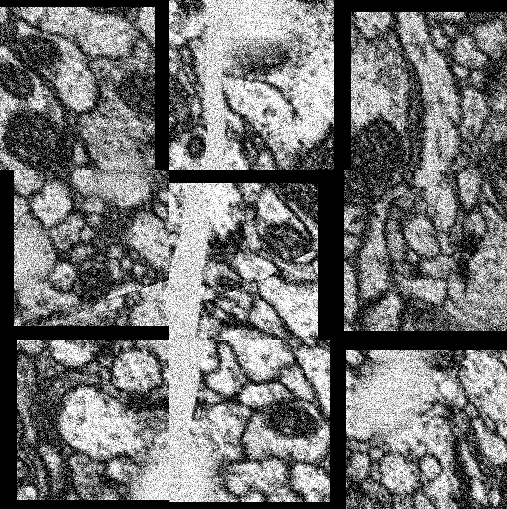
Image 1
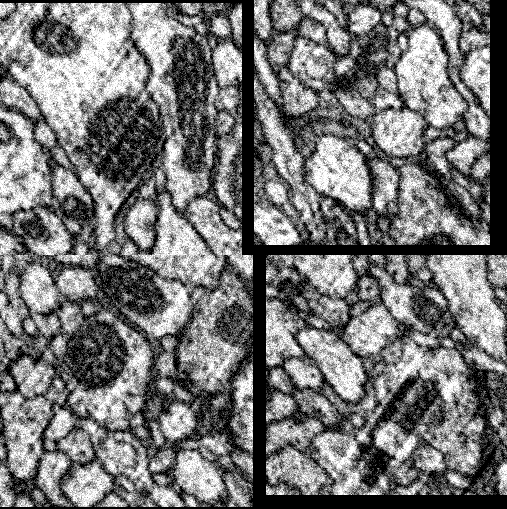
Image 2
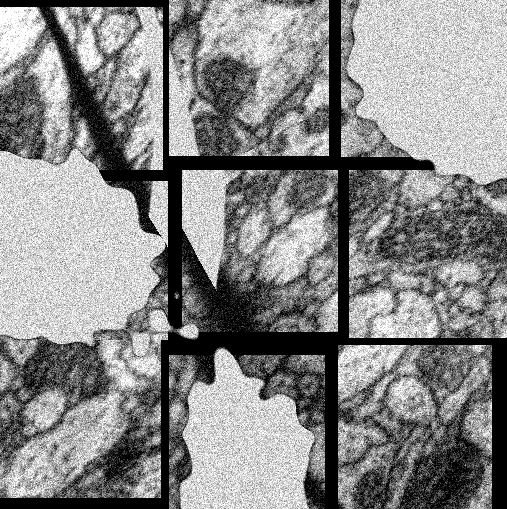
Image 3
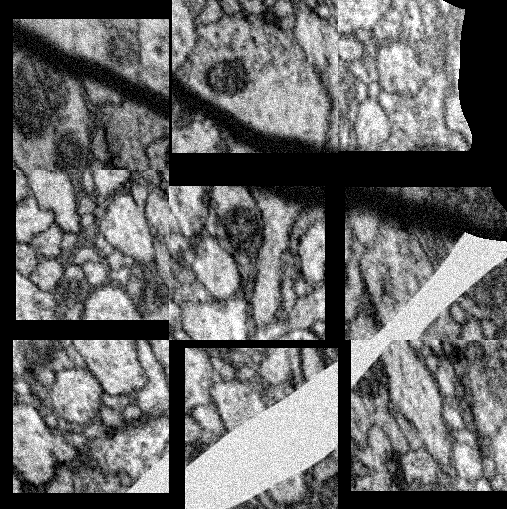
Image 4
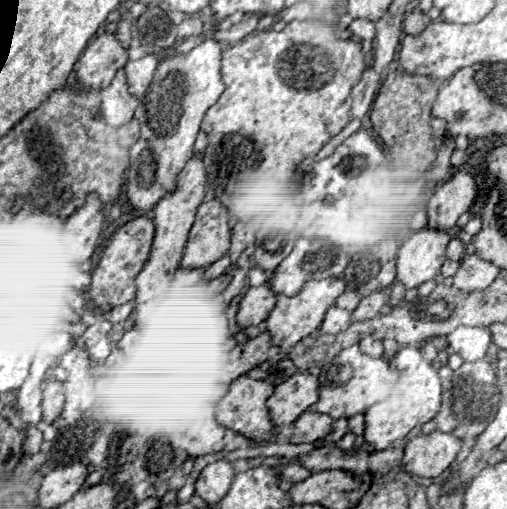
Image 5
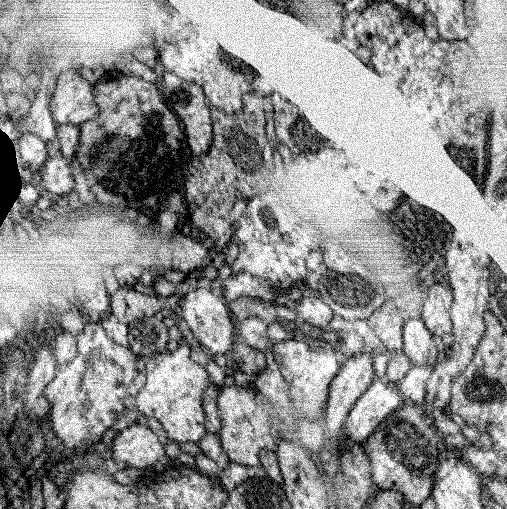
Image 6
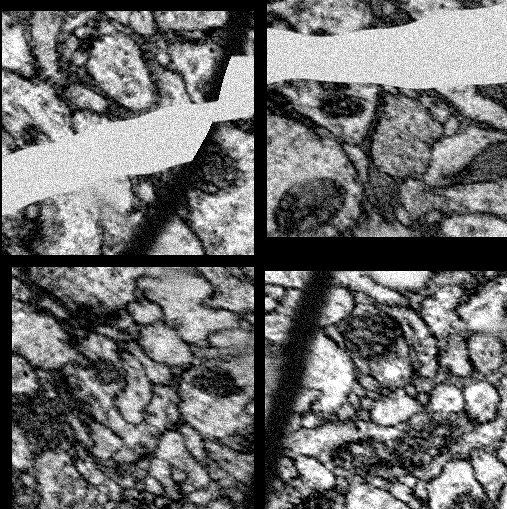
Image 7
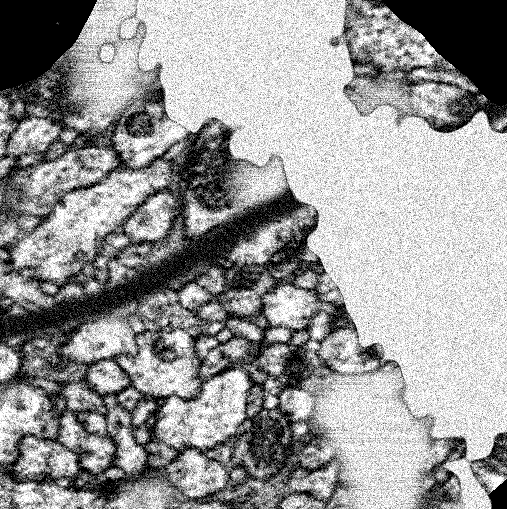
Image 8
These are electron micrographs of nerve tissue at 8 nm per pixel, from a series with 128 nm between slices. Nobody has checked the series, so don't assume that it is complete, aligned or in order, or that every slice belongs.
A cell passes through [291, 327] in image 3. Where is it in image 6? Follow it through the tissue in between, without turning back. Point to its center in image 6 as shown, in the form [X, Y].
[306, 493]

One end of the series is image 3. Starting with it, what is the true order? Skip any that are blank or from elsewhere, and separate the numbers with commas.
3, 7, 5, 8, 2, 4, 1, 6

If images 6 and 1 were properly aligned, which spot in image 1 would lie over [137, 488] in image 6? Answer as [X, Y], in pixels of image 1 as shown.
[148, 413]

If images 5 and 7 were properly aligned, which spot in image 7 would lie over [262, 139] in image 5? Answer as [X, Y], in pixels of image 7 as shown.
[237, 180]

